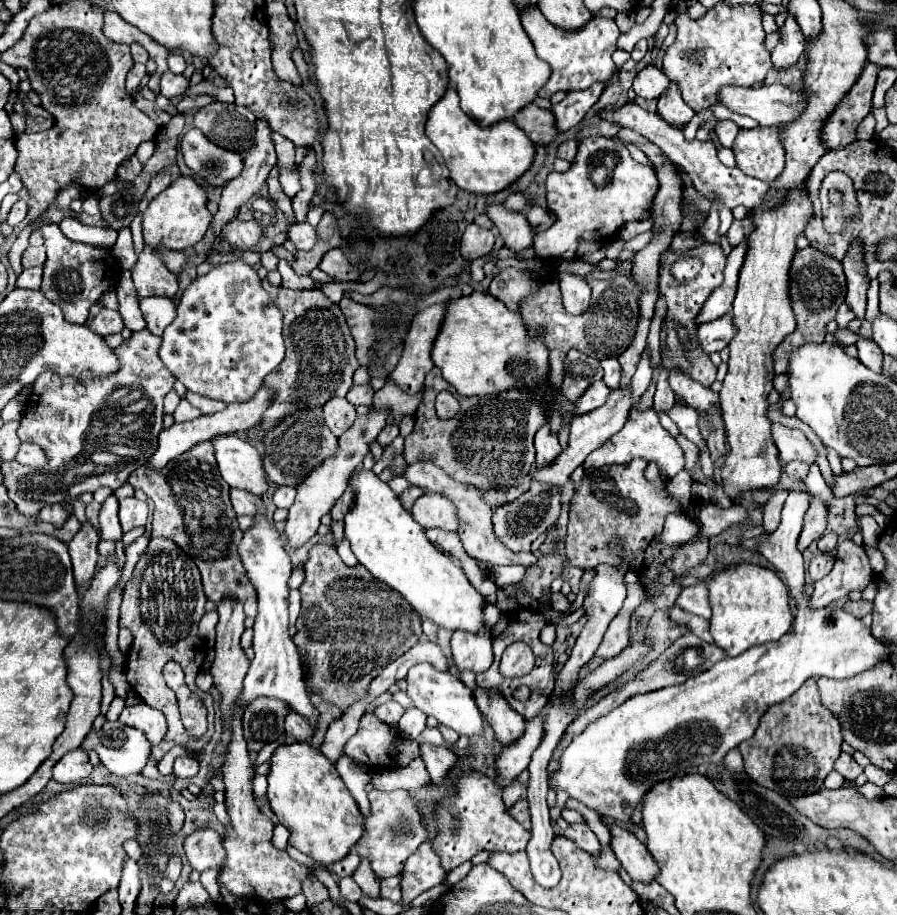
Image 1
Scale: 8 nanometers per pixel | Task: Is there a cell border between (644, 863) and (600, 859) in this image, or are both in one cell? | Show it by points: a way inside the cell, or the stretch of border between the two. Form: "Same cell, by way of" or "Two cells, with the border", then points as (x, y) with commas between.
Two cells, with the border (610, 846), (611, 849), (614, 851), (616, 858), (618, 858), (618, 860), (620, 861), (621, 867)

